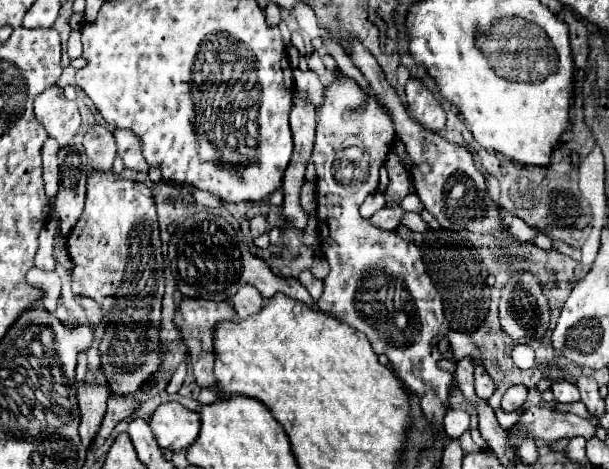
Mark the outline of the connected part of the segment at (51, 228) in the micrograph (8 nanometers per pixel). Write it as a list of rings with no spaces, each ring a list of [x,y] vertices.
[[[49,216],[45,228],[39,232],[39,250],[35,254],[35,266],[37,268],[55,268],[55,258],[53,258],[53,238],[57,234],[59,220],[55,216]]]

